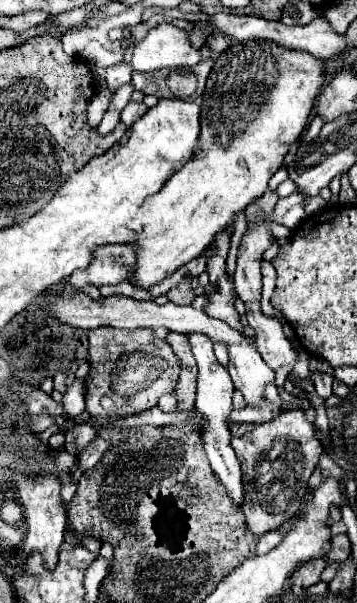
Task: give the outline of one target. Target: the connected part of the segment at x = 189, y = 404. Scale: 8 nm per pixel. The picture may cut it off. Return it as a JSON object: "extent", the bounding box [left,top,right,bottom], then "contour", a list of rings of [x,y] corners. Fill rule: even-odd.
{"extent":[175,346,197,412],"contour":[[[185,346],[185,354],[177,354],[181,358],[181,376],[175,388],[175,396],[177,396],[177,410],[179,412],[187,412],[195,408],[195,378],[197,378],[197,364],[191,352],[191,346]]]}

